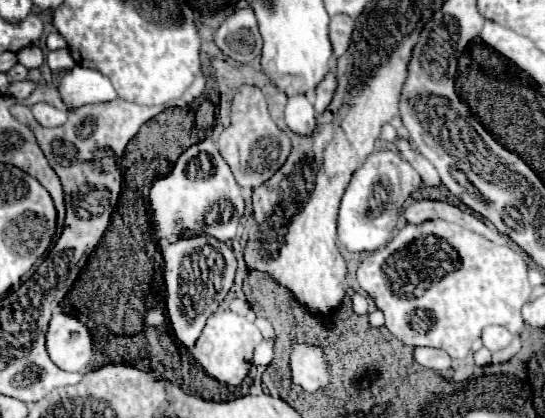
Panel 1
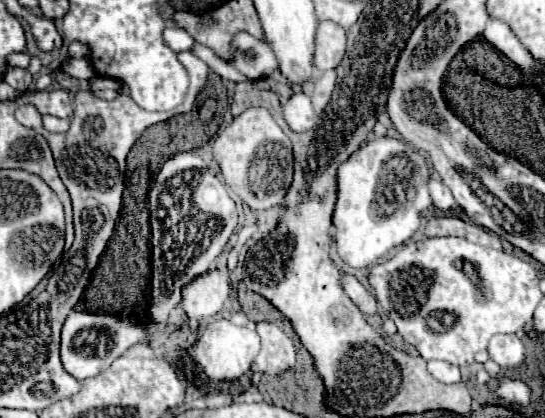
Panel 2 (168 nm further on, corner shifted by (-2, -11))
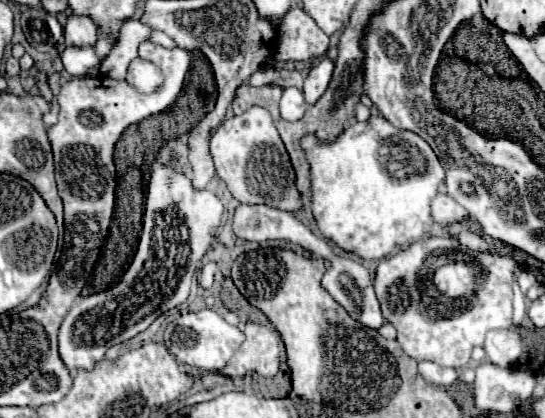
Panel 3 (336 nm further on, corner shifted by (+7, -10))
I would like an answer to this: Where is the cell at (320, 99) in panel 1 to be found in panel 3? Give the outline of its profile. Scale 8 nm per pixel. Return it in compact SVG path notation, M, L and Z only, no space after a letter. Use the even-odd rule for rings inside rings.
M328 57L310 69L310 73L304 81L304 99L308 105L314 105L322 97L322 93L326 91L328 83L330 83L332 69L334 69L334 63Z

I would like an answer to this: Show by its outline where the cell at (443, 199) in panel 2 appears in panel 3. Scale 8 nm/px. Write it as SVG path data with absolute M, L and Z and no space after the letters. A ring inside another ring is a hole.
M438 193L432 199L432 217L440 225L446 225L446 223L454 223L454 221L460 221L460 219L468 217L468 213L452 197L448 197L446 193Z

